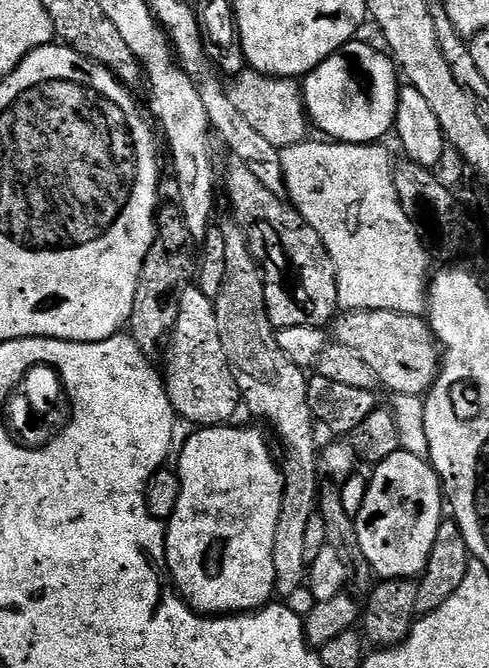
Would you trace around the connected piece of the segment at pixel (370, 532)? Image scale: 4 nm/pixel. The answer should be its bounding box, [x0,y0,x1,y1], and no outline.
[355,450,446,580]

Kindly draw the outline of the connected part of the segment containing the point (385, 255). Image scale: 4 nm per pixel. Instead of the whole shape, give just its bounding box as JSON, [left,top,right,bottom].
[281,142,428,316]

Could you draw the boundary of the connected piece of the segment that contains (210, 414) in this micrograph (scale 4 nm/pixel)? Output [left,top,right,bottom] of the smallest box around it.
[162,286,242,426]

